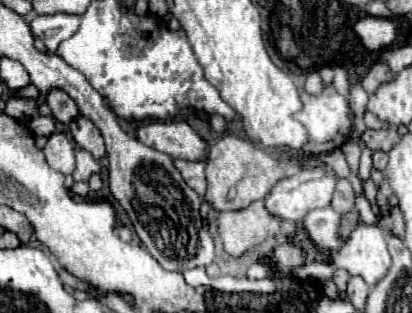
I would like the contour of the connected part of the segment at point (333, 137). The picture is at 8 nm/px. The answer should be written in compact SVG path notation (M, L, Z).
M328 86L324 88L324 92L320 96L312 96L312 94L306 94L302 92L302 110L298 112L298 120L304 124L304 128L308 130L310 134L310 144L306 146L306 152L308 154L320 154L320 152L328 152L328 150L336 150L340 148L350 136L350 126L352 126L352 110L346 102L344 96L340 96L334 86Z

